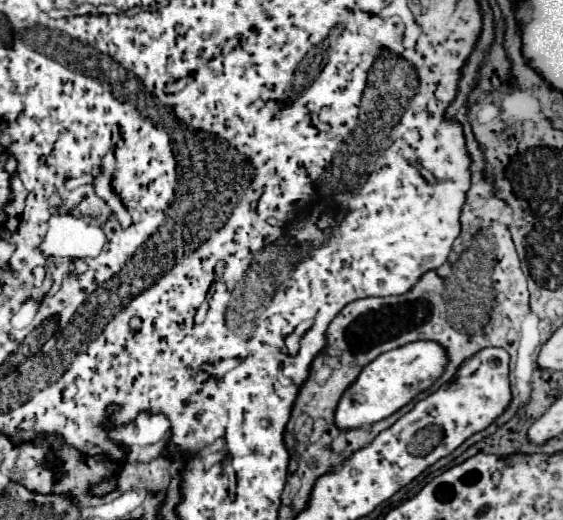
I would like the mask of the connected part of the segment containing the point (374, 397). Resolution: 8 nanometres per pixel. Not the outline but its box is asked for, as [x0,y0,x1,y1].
[334,341,446,431]

